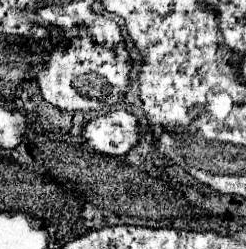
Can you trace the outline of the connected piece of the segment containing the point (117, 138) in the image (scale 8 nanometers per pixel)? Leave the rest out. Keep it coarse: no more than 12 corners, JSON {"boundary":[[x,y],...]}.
{"boundary":[[113,110],[93,118],[83,136],[97,152],[121,156],[143,130],[133,114]]}

